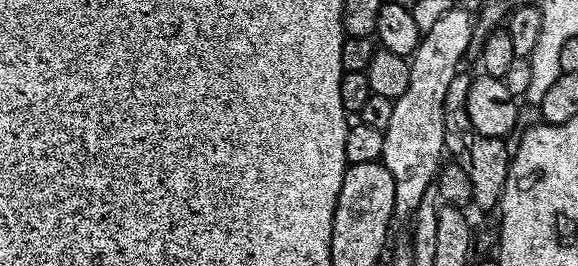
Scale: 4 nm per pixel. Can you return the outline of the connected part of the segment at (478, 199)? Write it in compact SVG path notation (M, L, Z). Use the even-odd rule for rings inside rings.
M457 74L454 82L450 82L450 87L446 90L444 146L447 155L470 178L470 185L473 191L472 204L475 207L495 209L500 203L500 195L506 186L510 163L510 148L509 145L508 148L504 145L507 143L501 137L478 134L478 130L474 130L474 126L466 114L466 94L470 94L473 77L464 75Z

